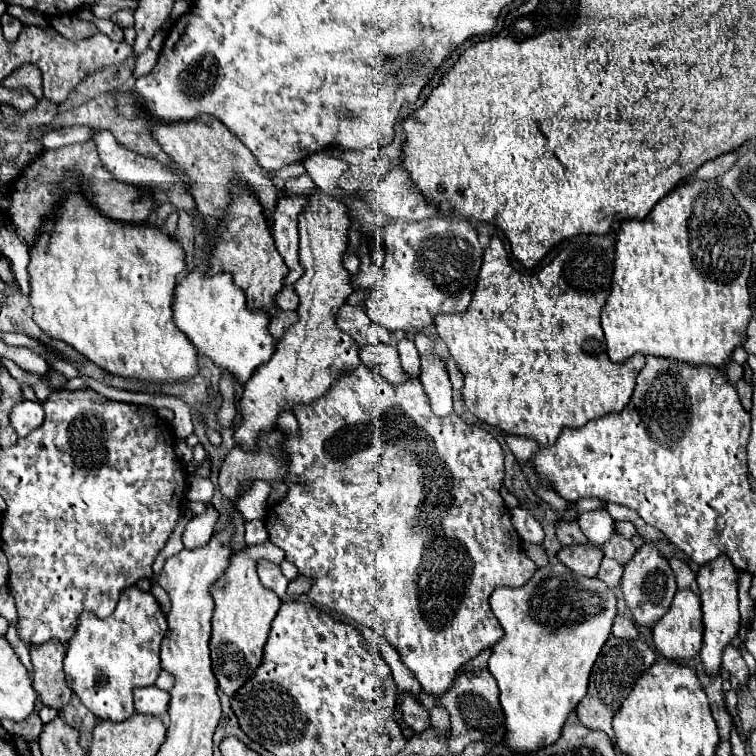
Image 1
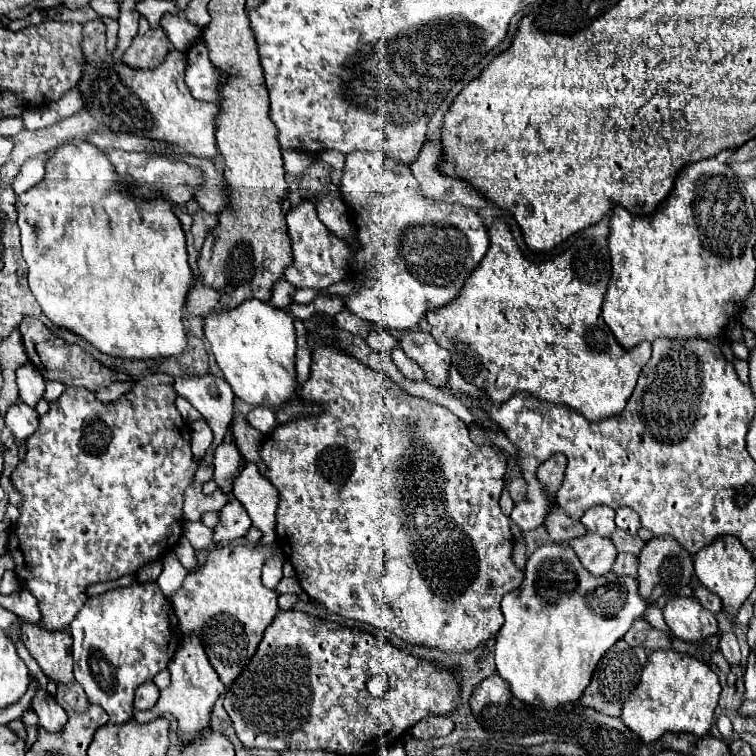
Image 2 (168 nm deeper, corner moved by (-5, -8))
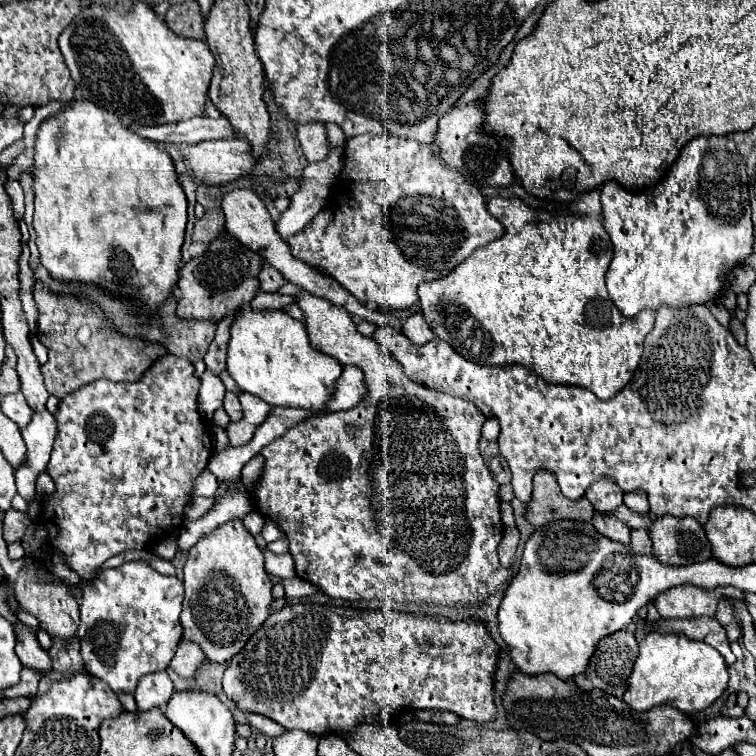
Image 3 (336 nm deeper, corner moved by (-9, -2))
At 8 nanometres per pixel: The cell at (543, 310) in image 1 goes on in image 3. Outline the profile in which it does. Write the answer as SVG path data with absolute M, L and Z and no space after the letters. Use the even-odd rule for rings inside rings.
M516 196L488 200L488 212L504 224L504 236L476 248L448 276L420 284L422 314L434 334L470 362L482 366L520 364L550 384L588 388L600 400L616 396L632 380L640 364L644 340L654 324L654 312L646 310L636 318L624 318L608 298L604 274L614 254L602 220L578 214L552 216L534 212Z

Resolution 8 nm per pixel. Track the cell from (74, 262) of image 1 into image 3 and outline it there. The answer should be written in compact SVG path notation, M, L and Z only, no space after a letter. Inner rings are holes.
M84 100L84 102L72 102L70 108L60 112L58 116L48 118L42 122L38 130L38 140L34 146L34 232L36 232L36 246L40 252L40 264L50 272L54 280L62 282L82 282L82 284L98 284L106 294L122 300L130 300L136 306L138 316L146 320L160 318L160 308L170 298L176 282L178 282L178 270L182 264L182 244L184 244L184 228L186 228L186 196L178 184L178 176L174 172L172 158L158 150L158 146L146 138L140 138L132 130L120 124L118 116L112 112L106 112L98 108L96 104Z

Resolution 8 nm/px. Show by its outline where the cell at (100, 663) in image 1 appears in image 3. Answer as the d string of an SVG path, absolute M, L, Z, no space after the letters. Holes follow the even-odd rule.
M126 562L120 568L104 570L82 592L78 640L82 644L80 654L84 658L86 672L104 680L114 694L120 692L134 694L136 684L144 674L166 670L168 662L176 654L176 648L182 640L182 624L180 624L182 598L184 598L182 582L176 576L164 576L156 572L146 562Z

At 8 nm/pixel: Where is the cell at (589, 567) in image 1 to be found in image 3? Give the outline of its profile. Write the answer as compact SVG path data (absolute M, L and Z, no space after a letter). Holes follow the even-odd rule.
M594 514L592 524L594 524L596 532L606 536L608 540L618 540L620 544L630 542L630 530L614 514Z

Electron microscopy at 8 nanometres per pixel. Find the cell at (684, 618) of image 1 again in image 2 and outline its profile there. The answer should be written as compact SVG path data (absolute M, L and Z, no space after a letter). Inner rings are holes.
M686 596L672 598L662 612L668 628L680 640L702 642L704 636L718 632L714 614L706 610L696 598L686 598Z

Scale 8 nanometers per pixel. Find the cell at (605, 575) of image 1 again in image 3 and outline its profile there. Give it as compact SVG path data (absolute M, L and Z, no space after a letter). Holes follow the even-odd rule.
M632 530L632 538L630 538L630 548L634 554L638 556L648 556L652 552L652 542L646 530Z

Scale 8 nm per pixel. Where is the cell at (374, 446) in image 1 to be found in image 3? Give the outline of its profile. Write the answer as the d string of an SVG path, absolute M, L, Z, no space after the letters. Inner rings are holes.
M298 292L298 306L302 308L306 316L306 330L308 338L314 350L332 356L334 360L340 362L340 366L356 366L364 372L364 384L366 384L366 394L356 404L354 408L346 412L334 412L334 414L324 414L324 416L314 416L304 420L302 424L296 424L290 428L282 438L270 442L268 446L262 448L262 456L266 460L264 464L264 476L260 484L256 486L252 500L256 498L256 508L260 514L268 516L270 520L278 522L278 526L284 530L288 542L290 542L290 554L294 558L296 574L302 580L310 580L316 588L326 592L332 598L342 598L342 600L398 600L398 602L412 602L412 604L430 604L430 606L444 606L444 608L468 608L476 604L486 604L490 596L496 596L498 592L506 590L510 584L510 578L514 572L510 568L502 568L498 562L498 546L502 540L504 524L500 520L500 484L492 478L490 470L486 468L480 450L478 450L478 440L480 440L480 430L482 424L486 422L486 416L468 400L454 398L450 394L426 388L418 382L412 382L400 364L380 352L380 346L376 340L362 336L356 330L356 324L352 322L352 316L344 312L344 308L330 304L324 298L316 298L308 292Z

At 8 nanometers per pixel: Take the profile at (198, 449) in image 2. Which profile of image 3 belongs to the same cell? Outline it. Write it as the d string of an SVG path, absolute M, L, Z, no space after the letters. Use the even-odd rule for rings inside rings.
M208 370L202 374L200 382L202 384L200 384L200 396L198 396L198 410L206 418L206 422L210 424L212 416L214 416L214 410L222 406L226 388L224 388L222 380Z

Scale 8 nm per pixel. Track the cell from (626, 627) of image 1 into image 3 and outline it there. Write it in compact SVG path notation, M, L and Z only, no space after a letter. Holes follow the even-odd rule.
M660 618L658 622L648 622L648 620L636 620L636 634L650 634L650 632L660 632L660 634L684 634L690 640L700 640L710 644L712 648L716 648L728 666L732 666L736 662L736 657L730 650L728 638L724 628L720 626L720 622L716 618L684 618L684 620L664 620Z

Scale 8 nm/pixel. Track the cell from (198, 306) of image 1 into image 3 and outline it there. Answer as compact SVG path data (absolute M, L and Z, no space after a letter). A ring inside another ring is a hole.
M242 308L232 326L228 342L228 374L240 386L270 406L292 406L320 410L334 392L334 382L342 374L342 366L334 358L320 354L310 346L302 322L284 310L252 310Z

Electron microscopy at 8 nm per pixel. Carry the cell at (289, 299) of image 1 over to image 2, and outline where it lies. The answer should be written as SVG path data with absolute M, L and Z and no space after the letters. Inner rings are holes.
M280 278L280 280L274 282L274 286L272 286L270 304L276 306L276 308L282 308L282 310L288 310L288 304L292 304L294 290L296 290L296 288L292 288L284 278Z

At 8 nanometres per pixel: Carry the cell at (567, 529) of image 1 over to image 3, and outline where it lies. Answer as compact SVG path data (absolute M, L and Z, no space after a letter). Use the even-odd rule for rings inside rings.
M538 470L534 476L534 494L528 502L526 520L536 526L548 526L548 522L556 520L586 520L590 522L594 516L594 508L586 498L568 500L562 496L560 486L556 484L556 476L552 472Z

